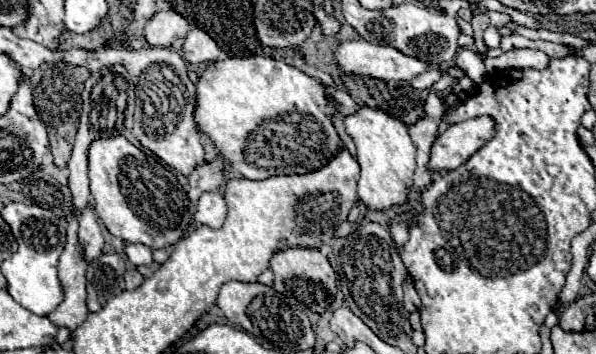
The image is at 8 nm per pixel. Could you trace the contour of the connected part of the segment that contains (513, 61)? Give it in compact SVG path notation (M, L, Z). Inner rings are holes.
M513 49L503 53L501 57L487 57L485 59L487 71L495 73L501 69L545 69L549 65L549 55L545 55L543 51L537 49Z

